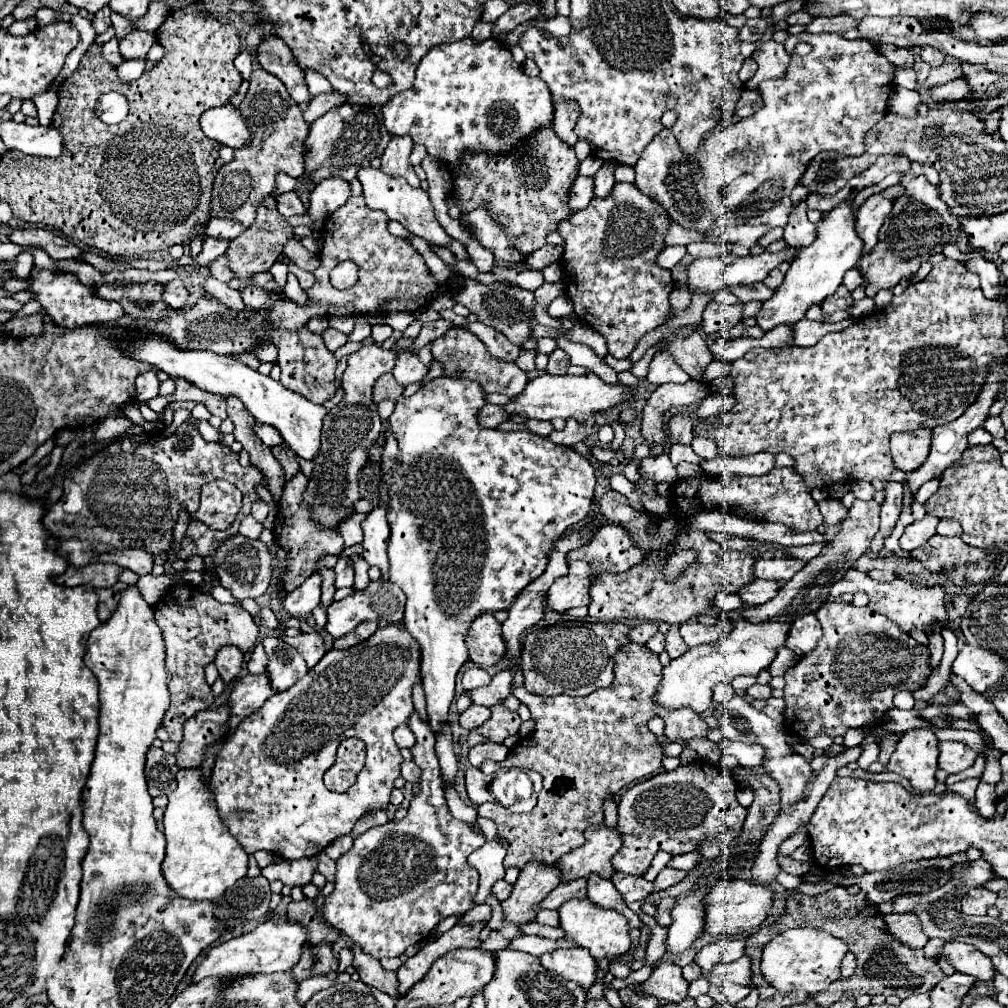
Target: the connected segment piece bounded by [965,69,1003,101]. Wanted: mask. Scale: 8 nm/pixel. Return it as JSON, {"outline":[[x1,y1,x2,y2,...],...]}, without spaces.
{"outline":[[989,69,985,71,988,74,978,73,974,77,965,77,968,87,971,87,971,91,973,91,973,97,969,99,969,101,977,101,979,99,979,95,983,95,985,93,987,87,991,85,991,83,995,83,995,81,999,81,1003,75,997,75,997,73,991,73]]}

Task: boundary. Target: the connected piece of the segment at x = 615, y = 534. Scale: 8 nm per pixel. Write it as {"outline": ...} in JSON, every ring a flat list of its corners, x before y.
{"outline":[[605,523,593,537,593,541,589,545,585,545,583,549,577,549,573,553,569,553,569,575,557,579,551,589,547,591,547,607,553,611,567,611,571,607,583,607,589,605,589,587,593,577,601,575,603,571,607,573,623,573,629,571,633,565,637,565,643,559,643,549,639,549,635,545,635,541,631,541,629,533,625,527,615,525,615,523]]}

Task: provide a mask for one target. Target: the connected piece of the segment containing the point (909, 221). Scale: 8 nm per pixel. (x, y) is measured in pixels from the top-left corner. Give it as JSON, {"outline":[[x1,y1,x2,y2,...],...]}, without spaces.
{"outline":[[899,197,891,209,891,215,895,217,885,219,879,231,877,245,869,255,863,255,859,263,859,269,867,283,865,285,867,297,875,297,877,291,881,289,893,289,903,277,915,275,923,261,929,261,931,255,941,253,947,243,953,243,947,221,937,211,929,209,927,205,911,197]]}

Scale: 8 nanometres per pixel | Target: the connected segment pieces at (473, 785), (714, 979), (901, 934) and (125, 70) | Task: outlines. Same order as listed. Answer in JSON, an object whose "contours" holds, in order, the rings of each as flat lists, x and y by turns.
{"contours":[[[469,767,465,773,465,785,467,785,467,795,473,805,481,805,487,801,495,801,495,797,489,793,489,785,495,779,493,775,483,775,477,767]],[[741,957,733,963,723,963,719,967,713,967,707,981,711,985,717,985,719,981,749,985,749,981,751,981,751,961,749,961,749,957]],[[891,913,885,915,887,929,893,937,897,937,901,943,909,945,911,949,923,949,929,941,929,937,921,929,921,921,915,913]],[[133,59,125,61,117,67,117,75,123,77,123,81,135,81,145,71,145,59]]]}

